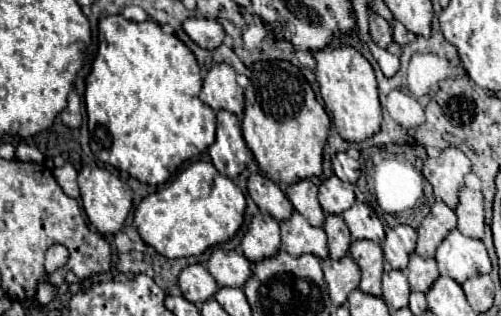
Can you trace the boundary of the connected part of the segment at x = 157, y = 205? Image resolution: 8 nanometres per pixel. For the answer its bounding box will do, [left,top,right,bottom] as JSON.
[134,161,246,259]

